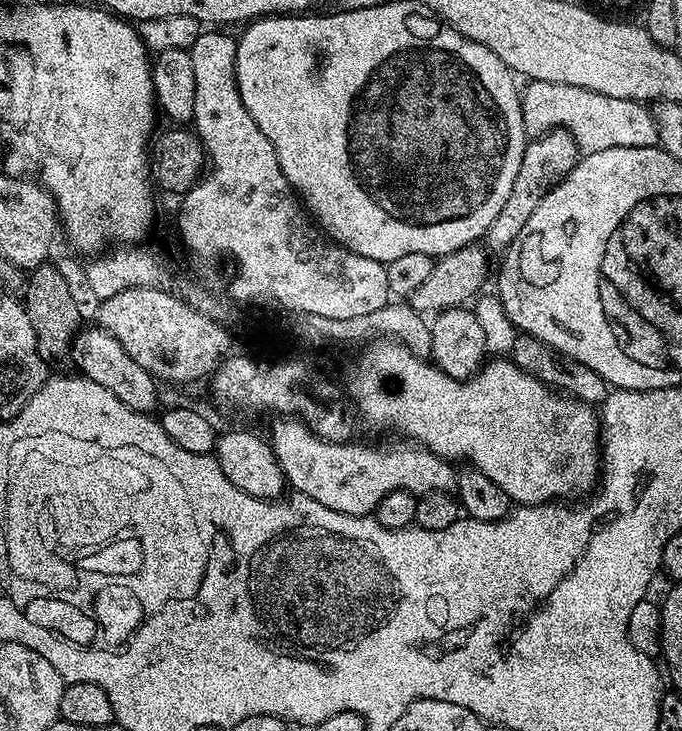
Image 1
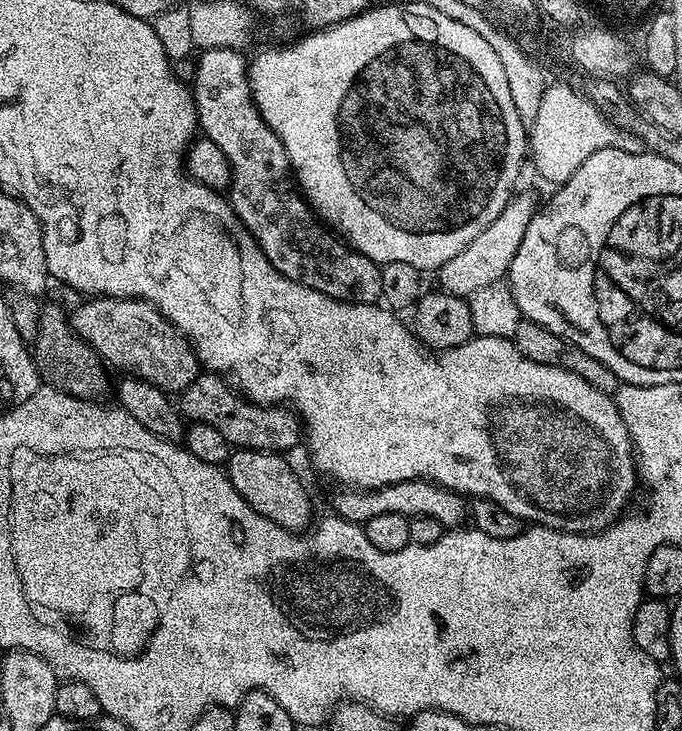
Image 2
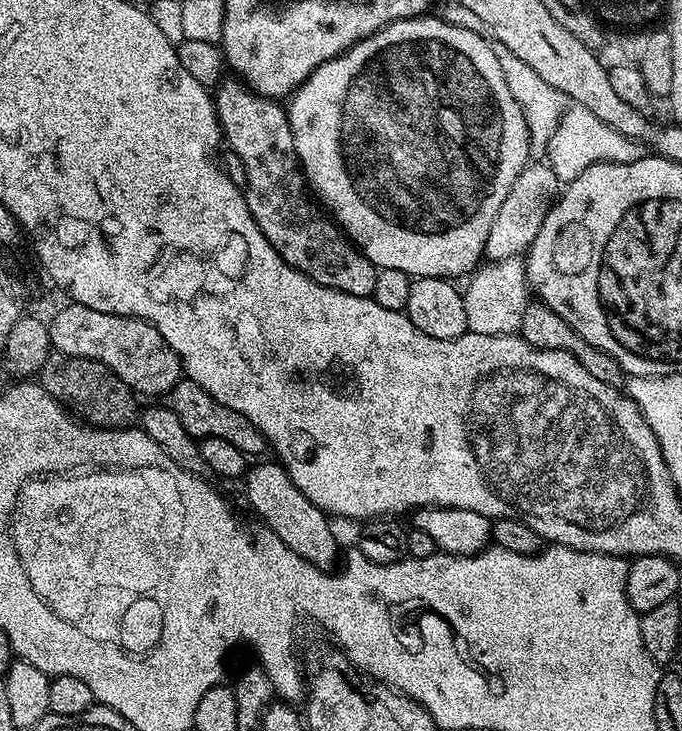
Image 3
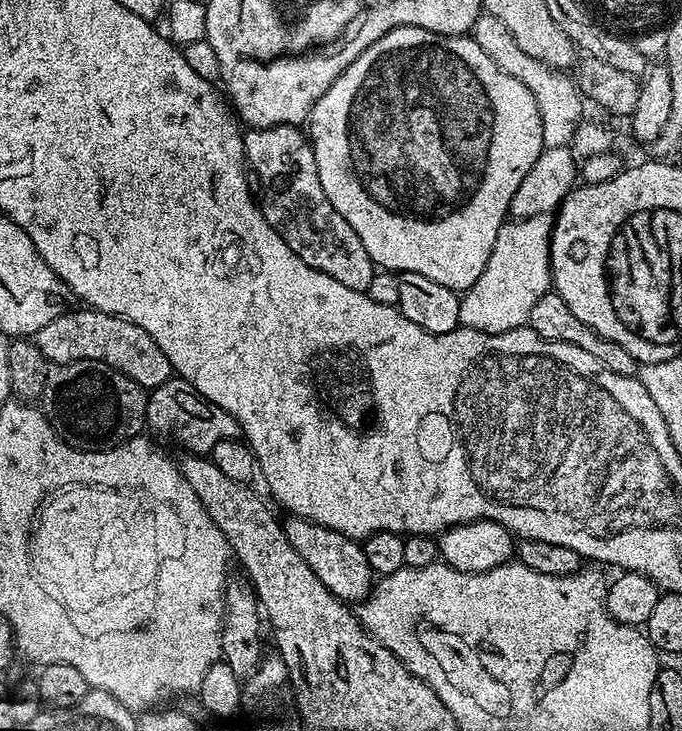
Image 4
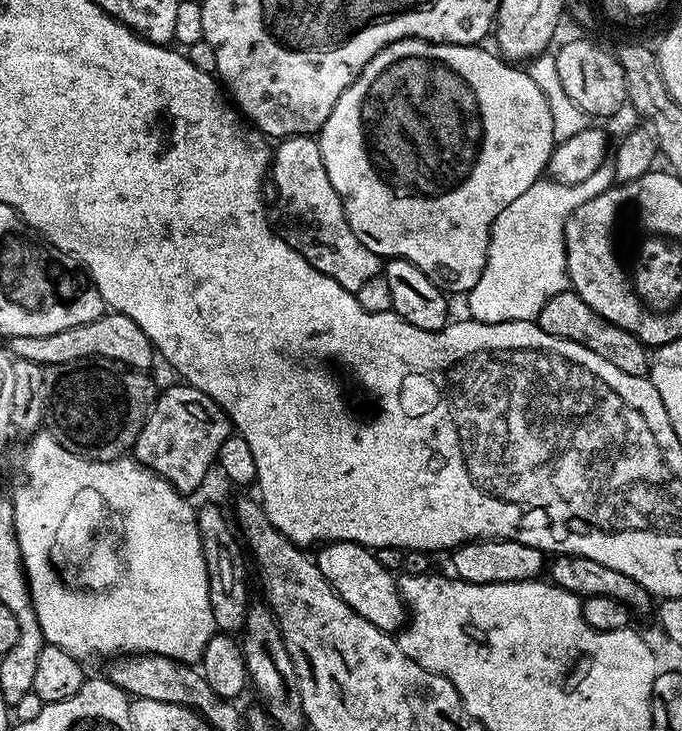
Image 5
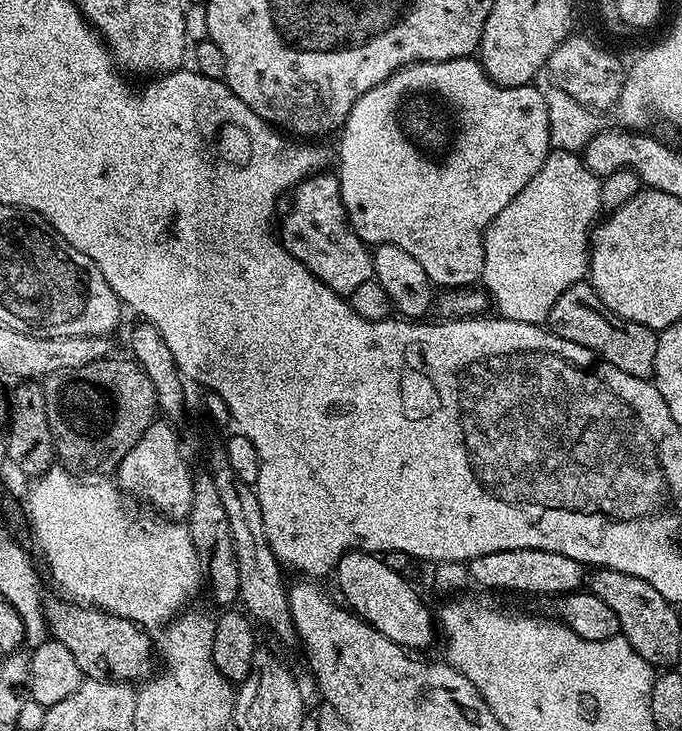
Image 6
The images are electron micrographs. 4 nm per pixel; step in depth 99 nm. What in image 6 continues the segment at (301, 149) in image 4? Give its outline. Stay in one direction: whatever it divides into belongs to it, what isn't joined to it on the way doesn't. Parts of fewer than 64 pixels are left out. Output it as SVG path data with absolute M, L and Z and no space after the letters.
M328 170L317 172L296 185L292 205L284 221L281 224L279 221L278 239L291 256L298 258L298 262L309 268L323 284L330 286L330 290L348 298L358 286L362 286L362 282L373 279L372 252L349 224L340 197L340 177L330 173Z

